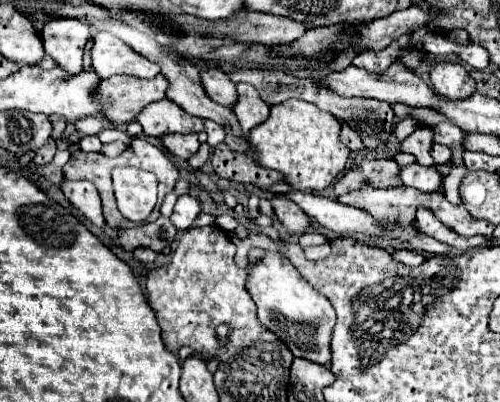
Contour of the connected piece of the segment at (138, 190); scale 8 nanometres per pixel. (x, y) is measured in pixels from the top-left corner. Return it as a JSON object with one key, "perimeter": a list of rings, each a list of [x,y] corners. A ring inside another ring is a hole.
{"perimeter":[[[117,167],[113,171],[113,189],[117,207],[129,221],[145,221],[155,207],[157,177],[149,171]]]}

